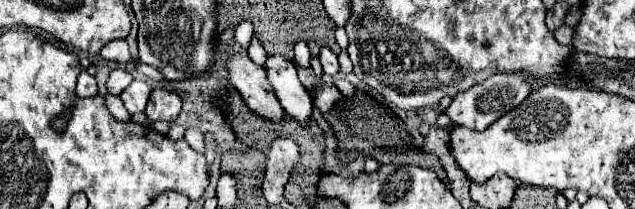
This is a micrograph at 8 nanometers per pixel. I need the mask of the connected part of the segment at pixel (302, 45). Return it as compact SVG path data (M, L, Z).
M298 40L296 46L294 46L294 52L296 52L296 62L302 66L302 68L308 68L310 66L310 50L308 50L308 44L304 40Z

